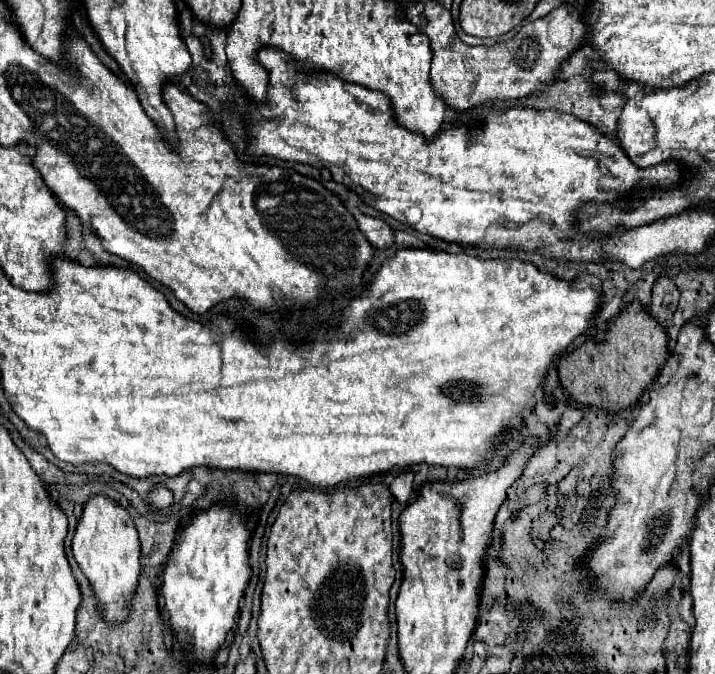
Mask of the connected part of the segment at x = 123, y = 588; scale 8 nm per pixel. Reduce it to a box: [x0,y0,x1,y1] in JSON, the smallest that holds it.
[76,494,140,624]

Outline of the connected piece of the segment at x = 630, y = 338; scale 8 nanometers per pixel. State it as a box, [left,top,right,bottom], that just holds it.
[558,300,668,412]

